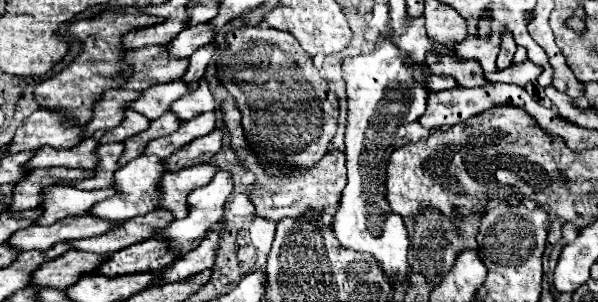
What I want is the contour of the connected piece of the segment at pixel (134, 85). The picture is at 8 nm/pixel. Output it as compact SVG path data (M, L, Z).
M146 46L128 54L128 64L132 64L132 80L120 84L118 90L146 90L158 82L178 80L188 66L188 60L166 58L162 46Z

